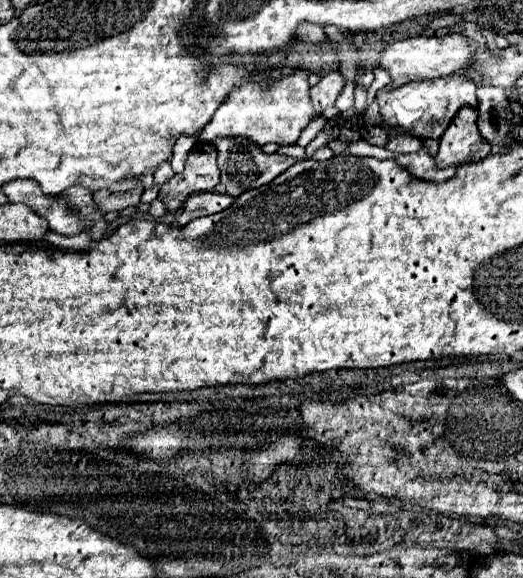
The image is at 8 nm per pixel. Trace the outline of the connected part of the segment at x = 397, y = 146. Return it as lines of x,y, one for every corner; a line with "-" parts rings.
398,133
398,135
392,135
386,149
392,149
396,153
412,153
412,151
418,151
422,147
422,141
418,137
412,137
412,135
406,135
406,133

